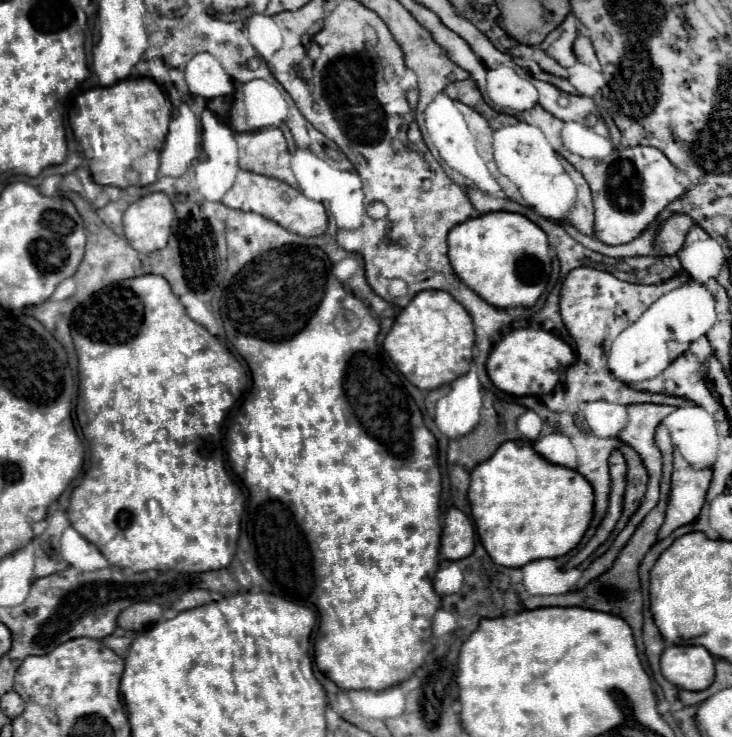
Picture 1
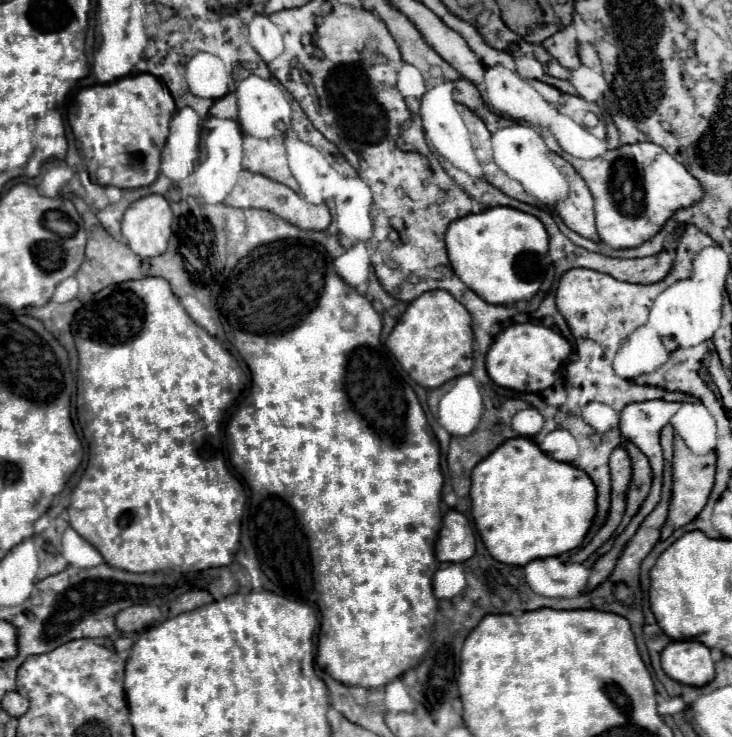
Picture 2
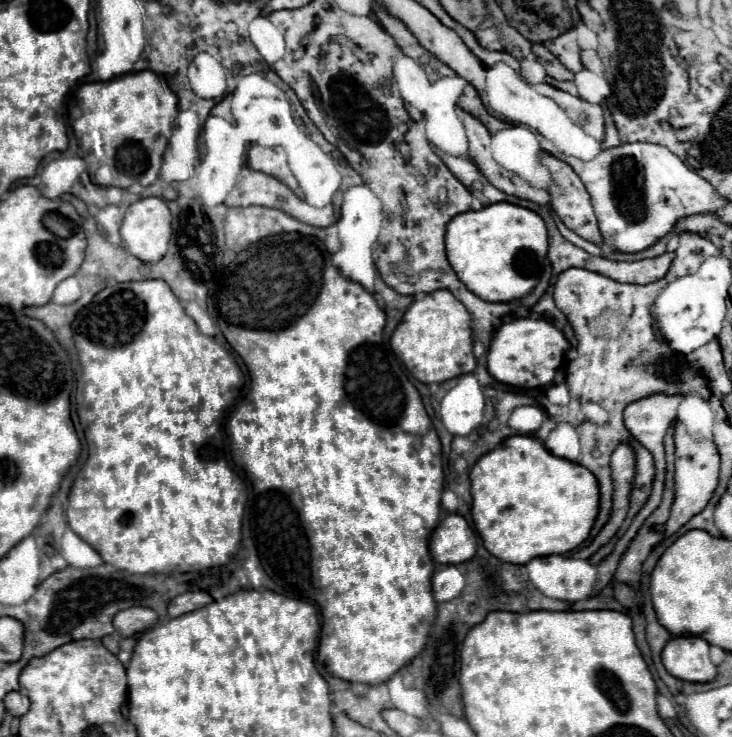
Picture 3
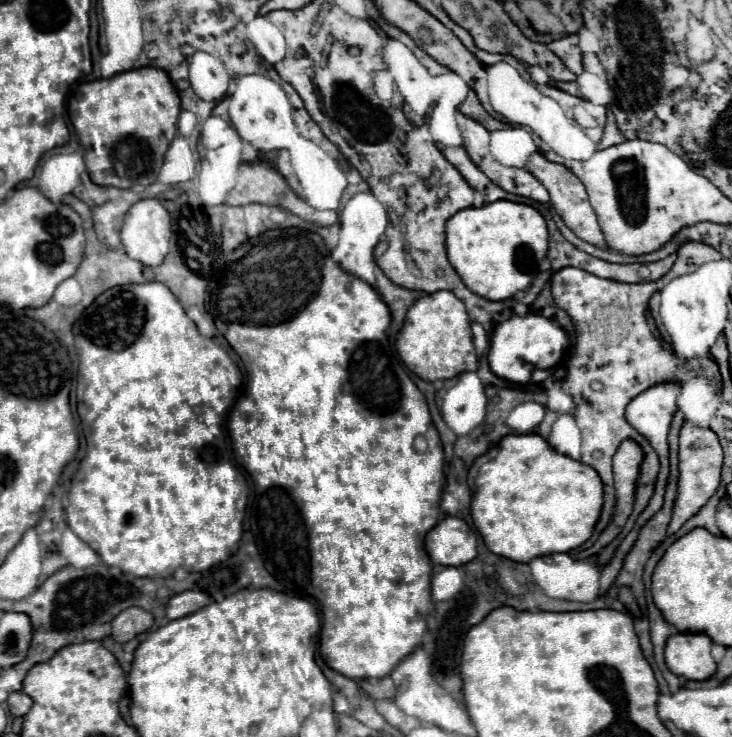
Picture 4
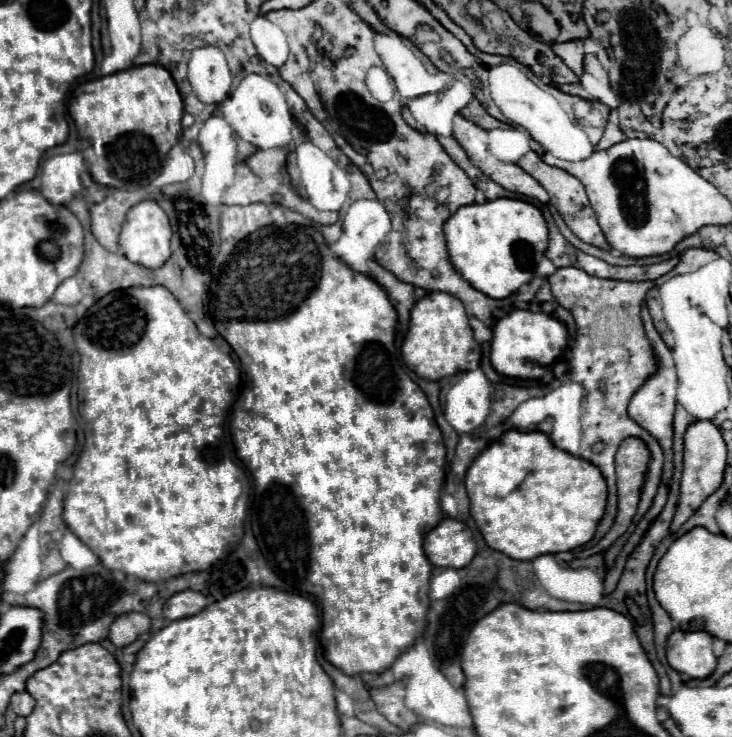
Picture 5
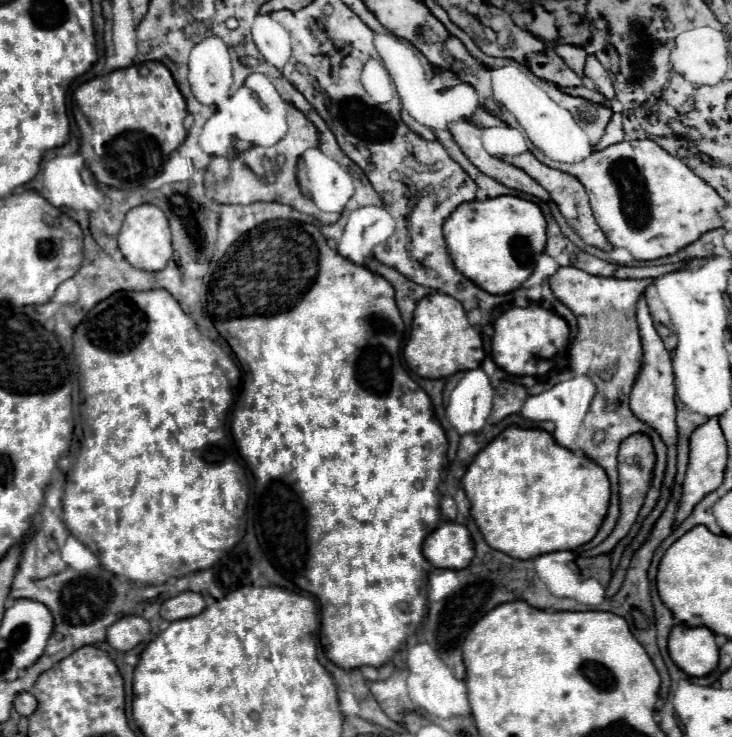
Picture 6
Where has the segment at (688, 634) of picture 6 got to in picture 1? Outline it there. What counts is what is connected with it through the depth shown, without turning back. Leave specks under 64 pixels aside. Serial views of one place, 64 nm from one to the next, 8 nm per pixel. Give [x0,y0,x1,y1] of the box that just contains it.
[660,646,714,690]

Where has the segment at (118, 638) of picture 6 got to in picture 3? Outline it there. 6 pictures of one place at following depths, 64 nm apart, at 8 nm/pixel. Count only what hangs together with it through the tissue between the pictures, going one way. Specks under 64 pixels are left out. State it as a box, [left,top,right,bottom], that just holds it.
[114,606,158,638]

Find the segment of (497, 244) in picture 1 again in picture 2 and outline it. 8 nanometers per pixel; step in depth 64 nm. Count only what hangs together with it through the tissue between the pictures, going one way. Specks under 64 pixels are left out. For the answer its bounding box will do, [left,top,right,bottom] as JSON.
[446,206,548,306]

